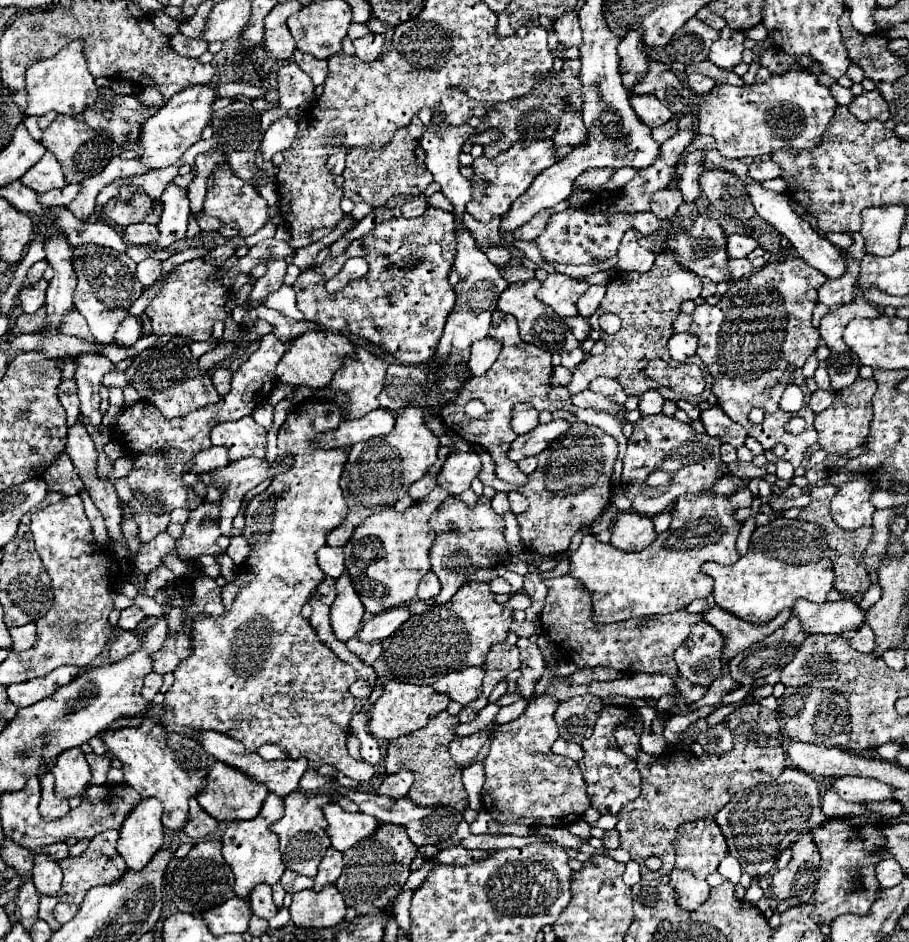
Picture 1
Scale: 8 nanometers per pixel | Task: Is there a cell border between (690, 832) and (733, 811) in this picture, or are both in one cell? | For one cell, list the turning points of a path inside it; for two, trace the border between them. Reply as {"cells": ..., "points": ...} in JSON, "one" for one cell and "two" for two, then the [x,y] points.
{"cells":"two","points":[[714,817],[715,821],[717,822],[717,825],[721,828],[722,834],[725,836],[726,844],[728,847],[728,854]]}

